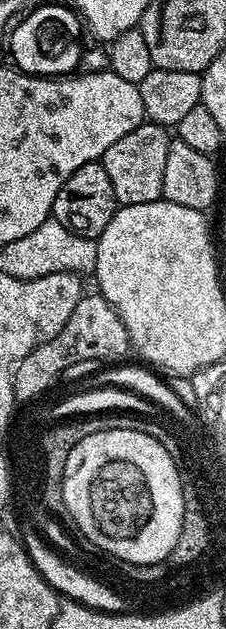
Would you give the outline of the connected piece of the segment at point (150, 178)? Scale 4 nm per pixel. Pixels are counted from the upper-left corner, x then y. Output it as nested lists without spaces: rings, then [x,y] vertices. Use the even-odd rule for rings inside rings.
[[[143,122],[132,134],[124,134],[120,142],[112,142],[102,156],[104,170],[108,170],[108,178],[112,178],[112,190],[115,201],[119,205],[143,204],[163,199],[164,161],[168,159],[168,146],[172,136],[161,124]]]

